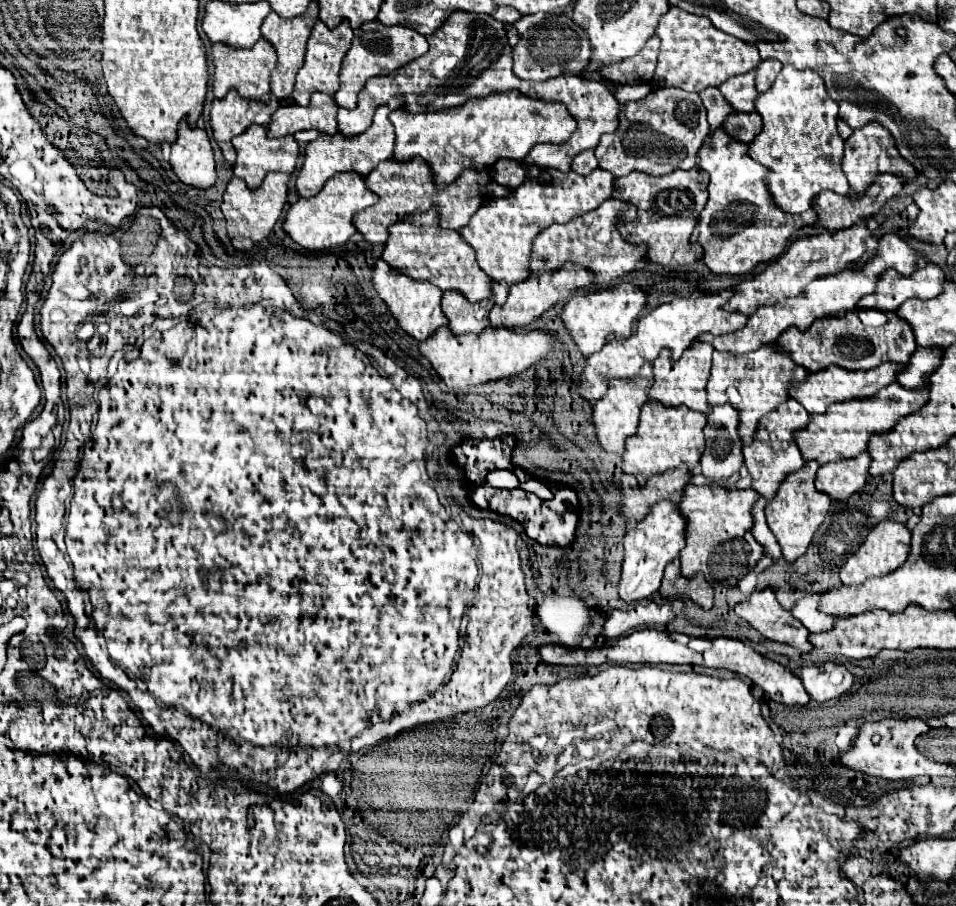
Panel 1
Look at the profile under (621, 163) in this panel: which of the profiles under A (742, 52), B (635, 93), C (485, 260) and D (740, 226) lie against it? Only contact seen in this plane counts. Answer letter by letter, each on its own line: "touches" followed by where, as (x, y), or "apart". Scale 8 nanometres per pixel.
A: touches (677, 87)
B: touches (636, 100)
C: touches (607, 171)
D: touches (699, 149)

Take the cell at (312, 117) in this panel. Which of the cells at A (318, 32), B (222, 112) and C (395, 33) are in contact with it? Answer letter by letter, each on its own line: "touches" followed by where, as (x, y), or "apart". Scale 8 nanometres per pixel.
A: touches (316, 92)
B: touches (272, 115)
C: touches (335, 101)

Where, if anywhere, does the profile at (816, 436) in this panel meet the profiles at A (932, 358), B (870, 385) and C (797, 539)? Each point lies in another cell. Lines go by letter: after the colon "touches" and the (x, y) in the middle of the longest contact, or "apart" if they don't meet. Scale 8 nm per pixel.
A: touches (908, 389)
B: touches (852, 398)
C: touches (813, 460)

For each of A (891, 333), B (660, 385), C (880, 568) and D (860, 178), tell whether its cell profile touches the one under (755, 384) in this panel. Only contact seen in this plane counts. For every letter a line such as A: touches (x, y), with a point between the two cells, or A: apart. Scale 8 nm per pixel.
A: touches (791, 358)
B: touches (707, 380)
C: apart
D: apart

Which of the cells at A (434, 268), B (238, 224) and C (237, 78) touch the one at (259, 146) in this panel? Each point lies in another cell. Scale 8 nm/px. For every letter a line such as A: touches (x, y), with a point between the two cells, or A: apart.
A: apart
B: touches (262, 180)
C: apart

